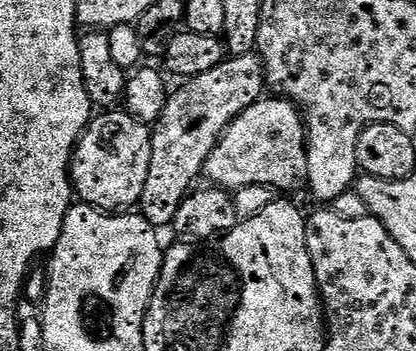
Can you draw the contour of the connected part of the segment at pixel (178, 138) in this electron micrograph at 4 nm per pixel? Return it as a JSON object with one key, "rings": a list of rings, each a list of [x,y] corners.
{"rings":[[[257,54],[248,56],[230,56],[221,60],[212,70],[204,70],[204,74],[189,77],[178,89],[171,91],[166,97],[166,105],[160,118],[152,125],[152,163],[148,166],[148,178],[144,181],[144,194],[137,202],[140,214],[153,224],[155,229],[173,225],[176,210],[195,187],[194,179],[203,175],[208,158],[218,144],[218,140],[226,133],[226,127],[248,106],[263,99],[266,88],[266,69],[262,66],[262,59]]]}

